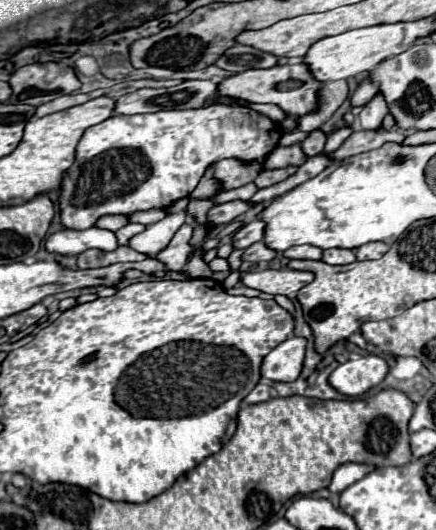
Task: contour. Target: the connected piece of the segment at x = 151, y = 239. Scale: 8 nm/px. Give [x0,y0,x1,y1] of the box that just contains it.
[129,197,189,257]

